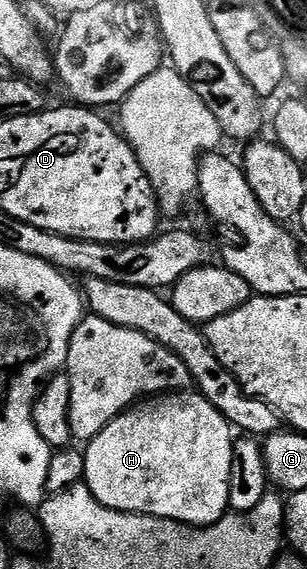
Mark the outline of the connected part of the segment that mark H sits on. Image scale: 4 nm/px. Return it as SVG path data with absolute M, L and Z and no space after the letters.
M195 390L156 394L122 412L101 434L86 441L83 480L101 502L118 512L175 520L192 528L207 528L229 512L229 474L233 466L233 428L212 404Z

